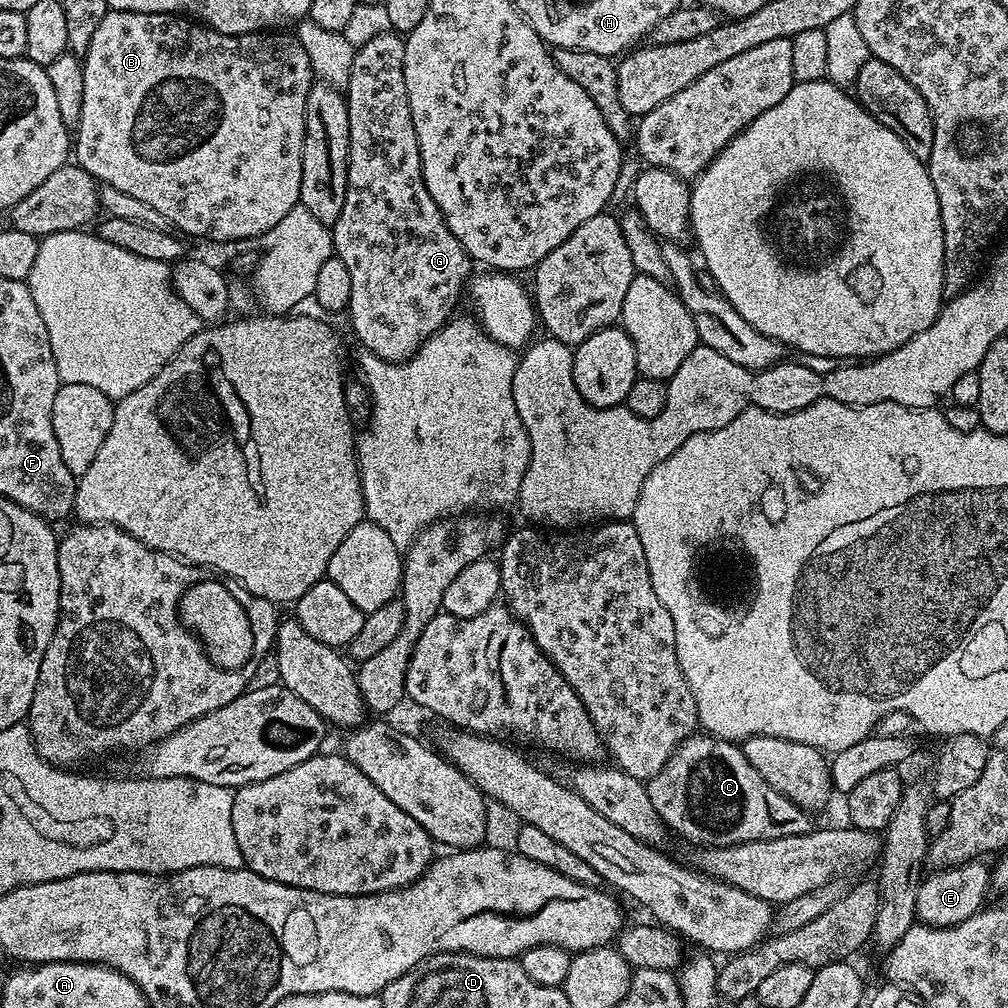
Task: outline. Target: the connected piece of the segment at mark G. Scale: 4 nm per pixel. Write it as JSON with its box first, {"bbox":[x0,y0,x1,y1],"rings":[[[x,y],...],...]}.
{"bbox":[331,32,474,364],"rings":[[[399,32],[378,34],[377,37],[366,42],[366,46],[356,49],[354,66],[350,70],[350,78],[346,85],[346,99],[348,113],[350,114],[350,146],[348,147],[348,189],[346,202],[342,202],[342,214],[338,222],[331,225],[332,246],[334,255],[342,262],[346,262],[346,270],[350,270],[350,302],[346,309],[346,316],[352,319],[352,328],[356,331],[358,339],[364,343],[367,351],[373,352],[378,358],[399,364],[401,360],[415,354],[424,344],[427,336],[434,335],[438,329],[443,328],[449,320],[453,319],[456,303],[460,296],[465,295],[466,285],[474,272],[474,261],[466,254],[466,250],[446,226],[442,210],[430,198],[430,190],[426,190],[426,182],[422,178],[422,158],[418,150],[418,134],[414,134],[414,118],[410,114],[410,98],[406,94],[406,74],[404,73],[405,37]]]}

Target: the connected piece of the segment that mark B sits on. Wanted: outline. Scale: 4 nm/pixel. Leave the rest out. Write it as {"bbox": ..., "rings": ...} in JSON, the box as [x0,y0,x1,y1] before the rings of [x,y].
{"bbox":[74,10,314,242],"rings":[[[109,10],[106,18],[102,18],[102,22],[98,25],[98,30],[94,30],[94,38],[90,38],[90,46],[88,47],[87,54],[82,58],[82,63],[84,66],[82,114],[80,115],[80,121],[74,125],[74,160],[75,163],[87,170],[100,184],[109,184],[114,186],[114,190],[123,190],[126,194],[131,194],[133,198],[139,198],[142,202],[146,202],[146,206],[151,206],[153,210],[158,210],[158,214],[162,214],[162,218],[166,218],[169,225],[177,233],[183,234],[185,237],[201,236],[204,240],[233,240],[233,242],[239,242],[252,237],[263,238],[267,236],[272,228],[278,226],[278,222],[282,222],[282,218],[286,218],[286,214],[290,214],[290,210],[298,207],[300,191],[302,190],[302,150],[304,149],[306,98],[310,94],[314,83],[314,73],[306,50],[302,50],[302,42],[297,40],[295,35],[289,34],[284,30],[269,30],[267,32],[251,32],[241,36],[231,36],[230,34],[222,34],[218,30],[209,28],[208,25],[201,24],[183,14],[169,14],[167,12],[114,12]]]}

